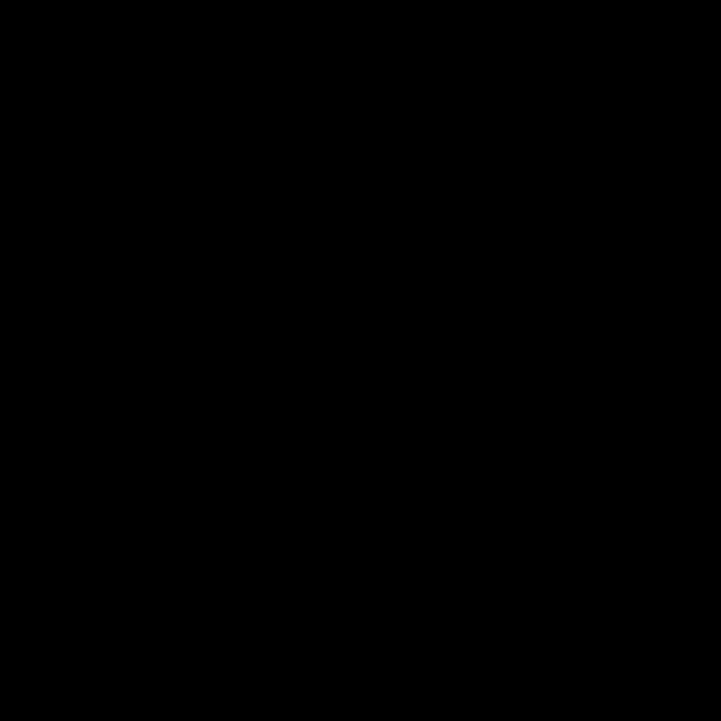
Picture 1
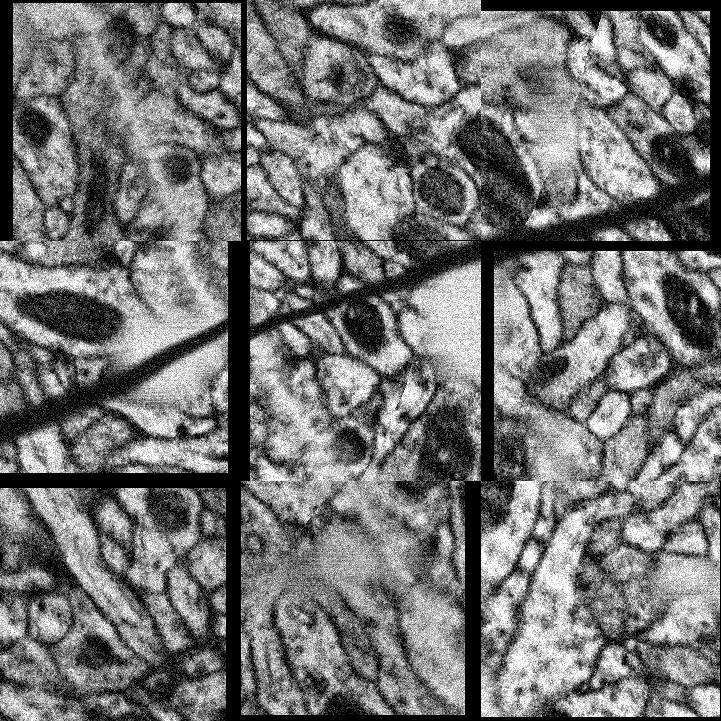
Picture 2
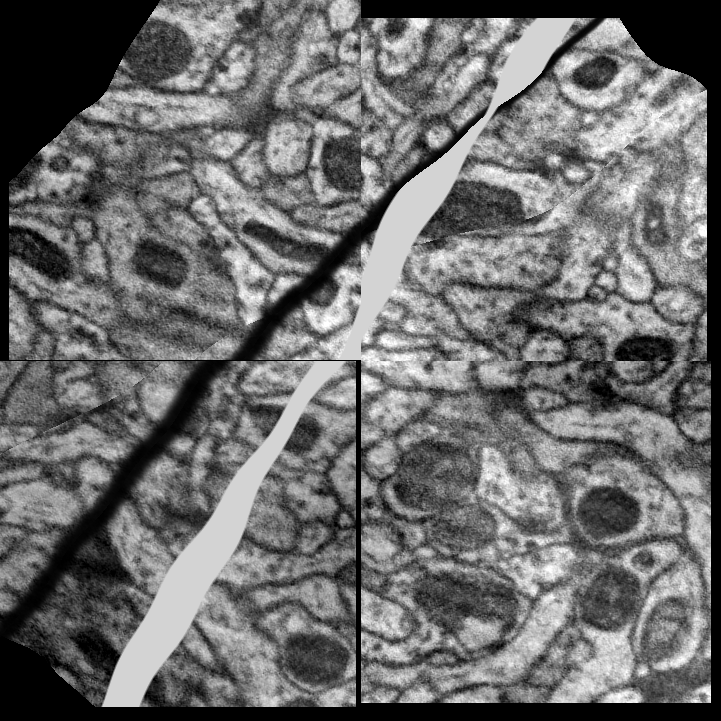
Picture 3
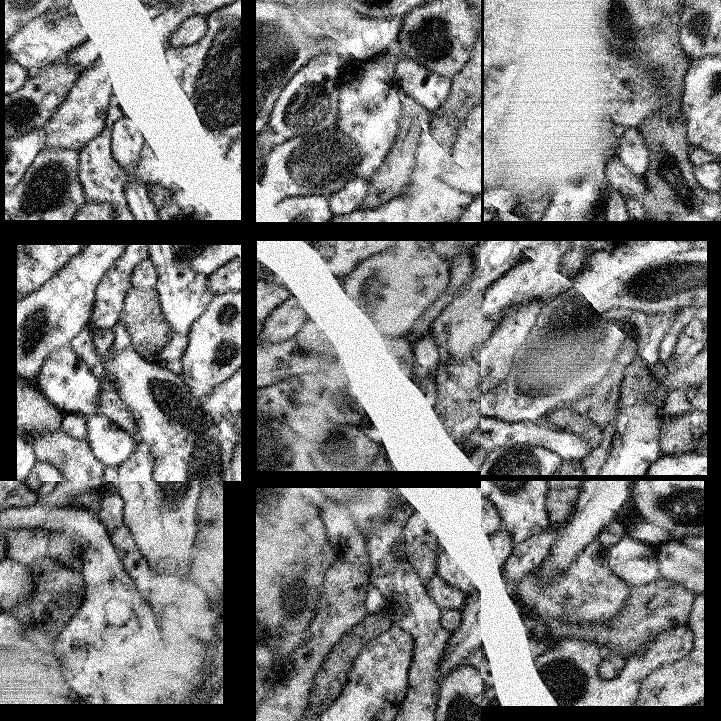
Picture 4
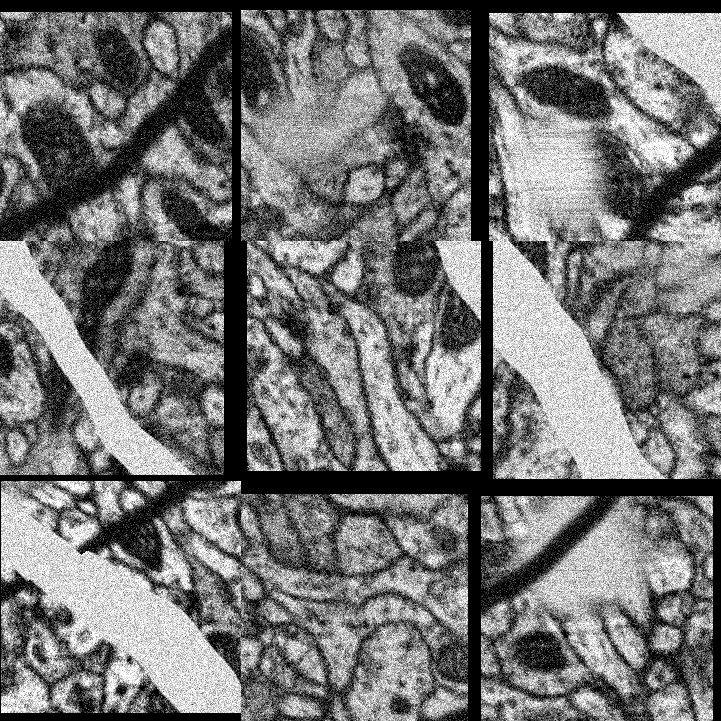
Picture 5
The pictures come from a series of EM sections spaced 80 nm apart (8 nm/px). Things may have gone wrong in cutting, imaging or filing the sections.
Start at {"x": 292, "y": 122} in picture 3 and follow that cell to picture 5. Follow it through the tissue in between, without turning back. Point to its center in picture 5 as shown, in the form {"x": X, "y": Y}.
{"x": 668, "y": 566}

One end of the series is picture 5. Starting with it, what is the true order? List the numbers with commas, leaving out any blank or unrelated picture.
5, 2, 4, 3

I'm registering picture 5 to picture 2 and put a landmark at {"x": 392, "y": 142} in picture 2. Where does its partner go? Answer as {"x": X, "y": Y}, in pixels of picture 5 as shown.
{"x": 415, "y": 615}

